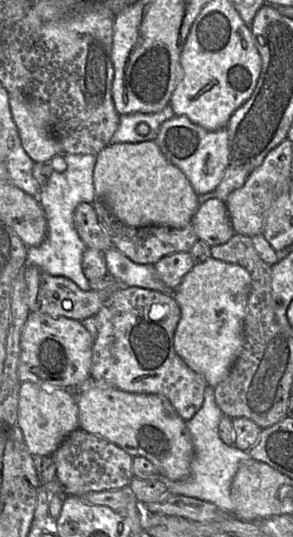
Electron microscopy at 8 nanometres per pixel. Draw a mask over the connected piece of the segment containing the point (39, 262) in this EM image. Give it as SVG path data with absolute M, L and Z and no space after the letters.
M63 154L65 168L61 172L53 170L45 186L40 188L38 200L47 219L47 235L42 243L28 247L27 265L33 265L53 276L63 276L71 279L83 291L91 290L89 280L82 268L82 258L86 245L79 237L74 225L74 211L80 203L92 204L96 199L93 174L97 162L97 155Z

